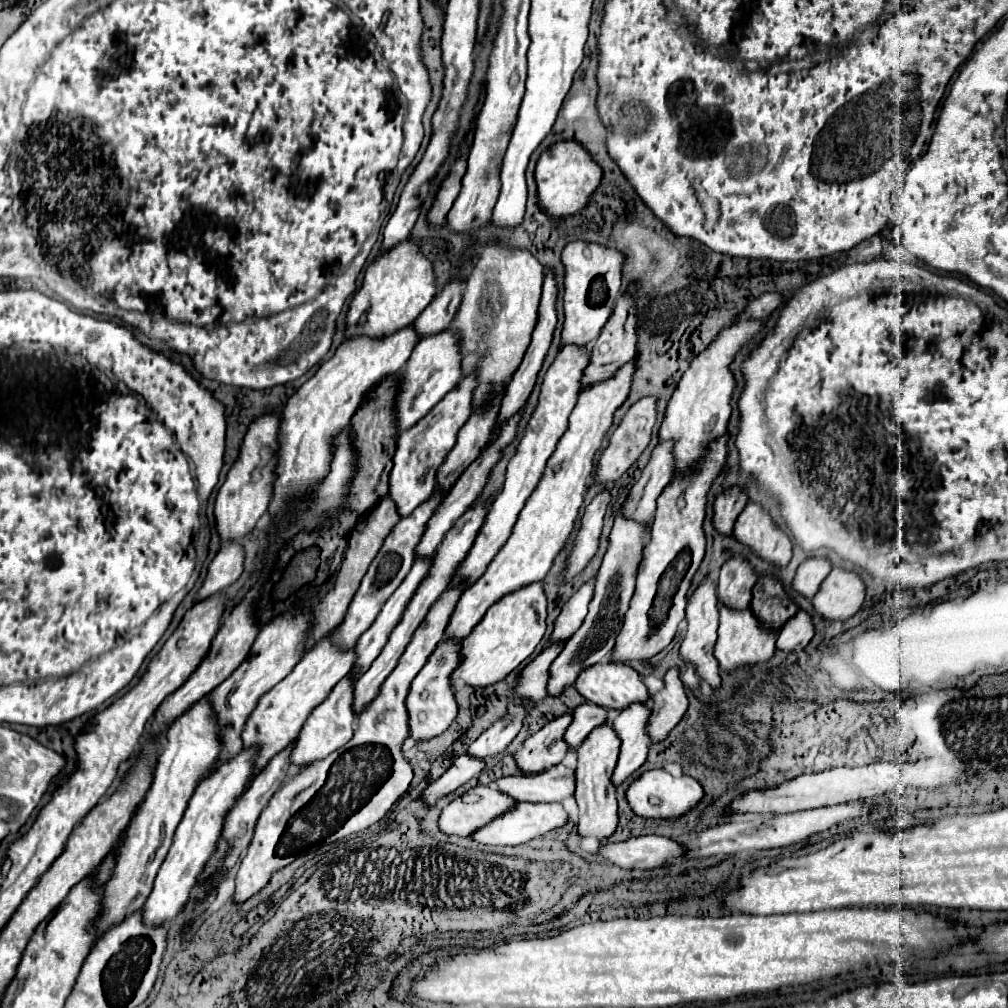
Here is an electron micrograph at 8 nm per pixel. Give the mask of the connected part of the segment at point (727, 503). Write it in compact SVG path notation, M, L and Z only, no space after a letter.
M730 488L724 494L720 494L712 506L714 508L714 518L712 518L714 530L724 536L730 536L734 522L744 510L744 506L746 506L746 496L740 488Z

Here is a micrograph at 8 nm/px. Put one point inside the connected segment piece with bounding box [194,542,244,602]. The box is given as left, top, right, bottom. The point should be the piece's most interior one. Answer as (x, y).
(227, 565)

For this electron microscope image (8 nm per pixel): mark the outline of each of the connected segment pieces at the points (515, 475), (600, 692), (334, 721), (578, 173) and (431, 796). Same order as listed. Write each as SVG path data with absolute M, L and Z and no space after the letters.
M564 346L558 352L552 366L546 370L542 386L540 386L538 406L534 408L534 412L528 420L528 426L524 430L524 436L520 438L516 454L508 462L506 482L504 482L498 498L490 506L490 512L486 516L486 524L480 528L480 534L478 534L474 546L470 548L466 560L458 568L458 574L462 578L468 578L468 584L474 584L476 578L480 578L484 574L490 560L496 556L496 552L504 546L504 542L512 534L512 528L516 524L516 518L518 518L522 506L526 504L526 500L534 492L534 488L538 486L538 480L544 472L546 460L554 452L554 446L560 440L560 436L566 432L570 410L574 408L574 402L578 400L578 394L580 394L580 376L582 376L586 362L588 362L588 350L590 350L590 346L586 346L586 348Z
M598 664L584 670L576 682L578 692L608 710L624 710L650 700L650 692L640 674L626 664Z
M342 678L342 682L338 682L338 686L334 686L334 690L328 694L328 698L312 710L312 714L308 716L306 724L300 730L294 750L290 752L290 774L288 776L294 776L298 770L312 764L314 760L326 758L328 754L332 754L334 750L338 750L352 738L354 724L356 724L356 714L350 712L352 688L354 688L354 684L350 682L350 678Z
M558 142L552 150L552 156L542 152L536 164L536 184L542 210L554 216L570 216L586 206L590 194L600 184L602 170L592 162L590 154L578 142Z
M462 754L454 760L454 764L442 774L442 778L438 778L436 782L432 782L426 790L424 790L424 802L428 806L440 802L446 794L454 792L458 786L466 784L468 780L472 780L474 776L480 774L480 770L484 770L486 760L484 758L476 758L470 754Z

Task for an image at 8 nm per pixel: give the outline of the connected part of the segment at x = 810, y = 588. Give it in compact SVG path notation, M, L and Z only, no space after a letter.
M810 558L802 562L792 580L792 590L804 598L814 598L824 578L830 574L830 562L824 558Z

